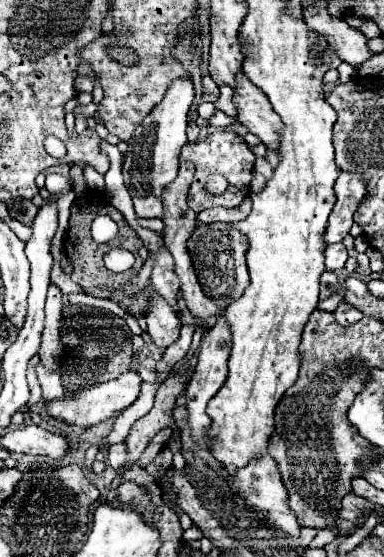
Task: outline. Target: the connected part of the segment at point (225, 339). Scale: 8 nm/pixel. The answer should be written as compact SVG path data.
M223 316L223 320L219 320L201 340L201 348L199 348L199 360L193 372L191 382L187 384L187 410L189 410L189 428L193 434L193 440L199 442L203 448L207 448L207 438L203 436L203 430L211 424L205 406L207 402L215 396L215 392L219 392L219 388L225 384L227 380L227 360L231 354L231 328L227 324L227 318Z

